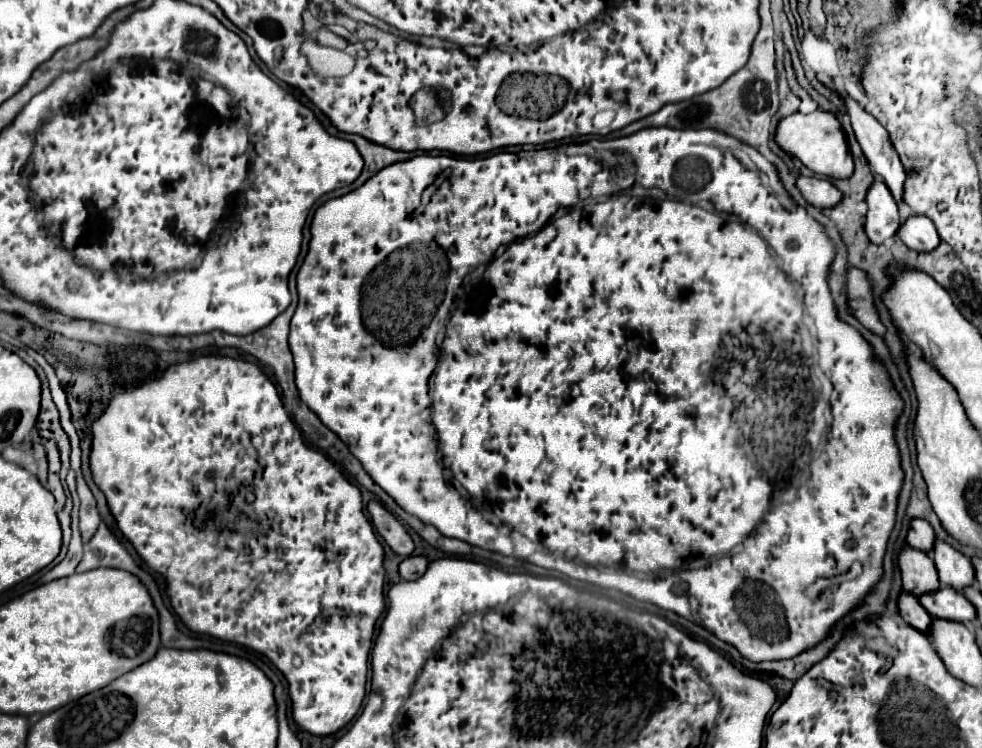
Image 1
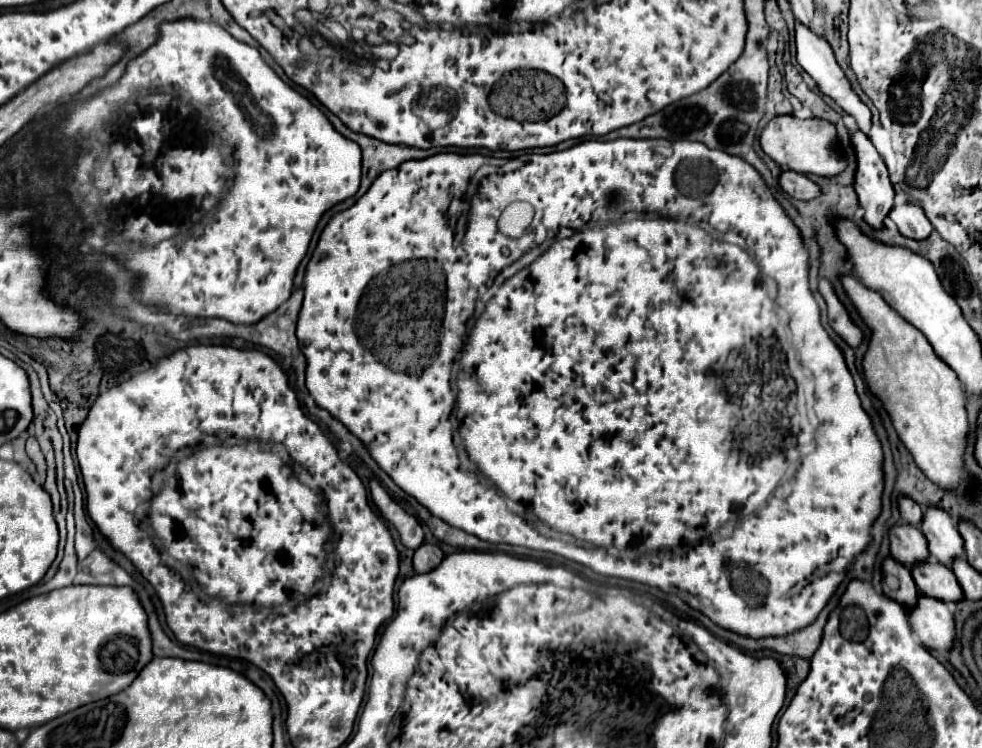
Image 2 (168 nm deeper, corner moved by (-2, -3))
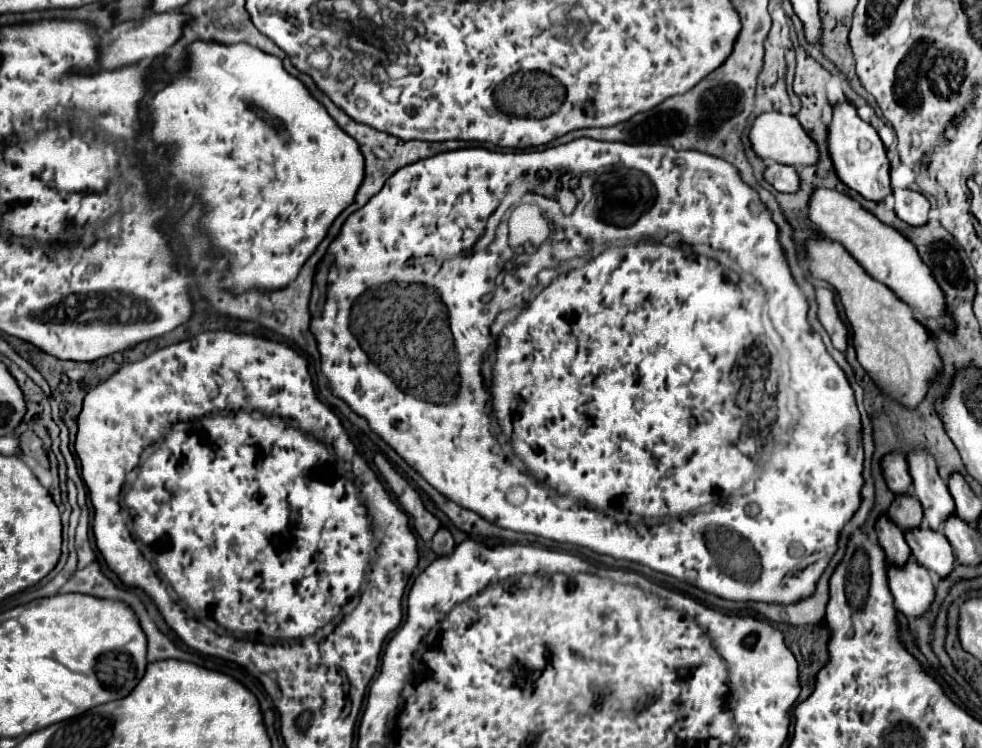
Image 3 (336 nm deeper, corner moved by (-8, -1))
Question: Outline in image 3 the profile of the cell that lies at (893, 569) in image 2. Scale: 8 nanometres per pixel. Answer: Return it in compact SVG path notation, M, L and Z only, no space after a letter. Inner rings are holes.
M881 517L877 521L877 537L879 545L885 551L885 563L903 567L911 559L911 549L905 543L905 535L897 525L891 525L887 517Z

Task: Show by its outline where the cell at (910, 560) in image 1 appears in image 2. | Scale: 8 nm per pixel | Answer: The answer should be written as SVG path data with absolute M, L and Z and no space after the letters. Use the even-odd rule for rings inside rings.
M909 523L893 525L889 529L889 541L891 541L891 555L907 567L925 561L929 557L925 537L917 527L909 527Z

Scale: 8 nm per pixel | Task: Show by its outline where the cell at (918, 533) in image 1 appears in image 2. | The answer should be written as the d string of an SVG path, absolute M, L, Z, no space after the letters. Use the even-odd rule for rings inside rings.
M899 497L897 503L899 503L901 519L903 519L905 523L917 523L917 521L923 517L921 507L919 507L913 499L909 499L909 497Z

